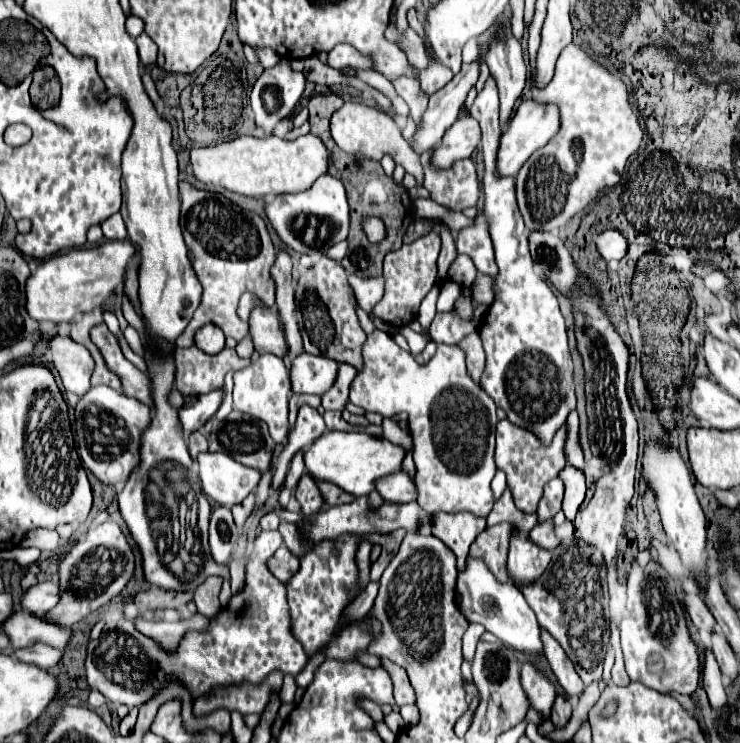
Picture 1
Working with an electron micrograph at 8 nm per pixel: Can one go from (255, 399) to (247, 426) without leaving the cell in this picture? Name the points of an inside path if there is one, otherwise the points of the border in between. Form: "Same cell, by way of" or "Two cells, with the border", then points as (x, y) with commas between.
Two cells, with the border (234, 410), (261, 419), (267, 425), (275, 444)

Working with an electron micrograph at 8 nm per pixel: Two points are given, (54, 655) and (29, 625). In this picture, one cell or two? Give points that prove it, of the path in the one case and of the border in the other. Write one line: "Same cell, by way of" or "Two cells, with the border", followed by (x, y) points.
Two cells, with the border (12, 650), (21, 649), (24, 647), (31, 647), (32, 645), (37, 645), (38, 643), (51, 645), (54, 646), (55, 649), (63, 650)

